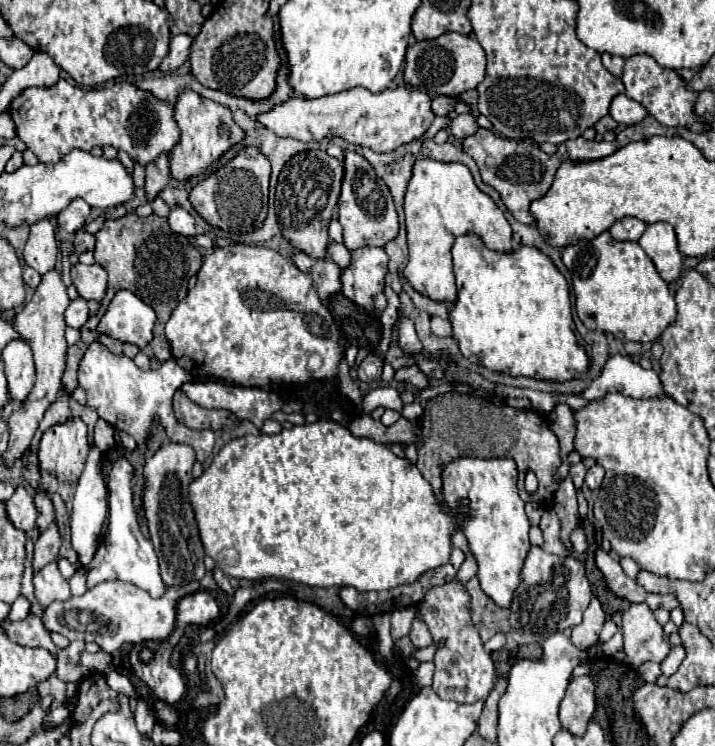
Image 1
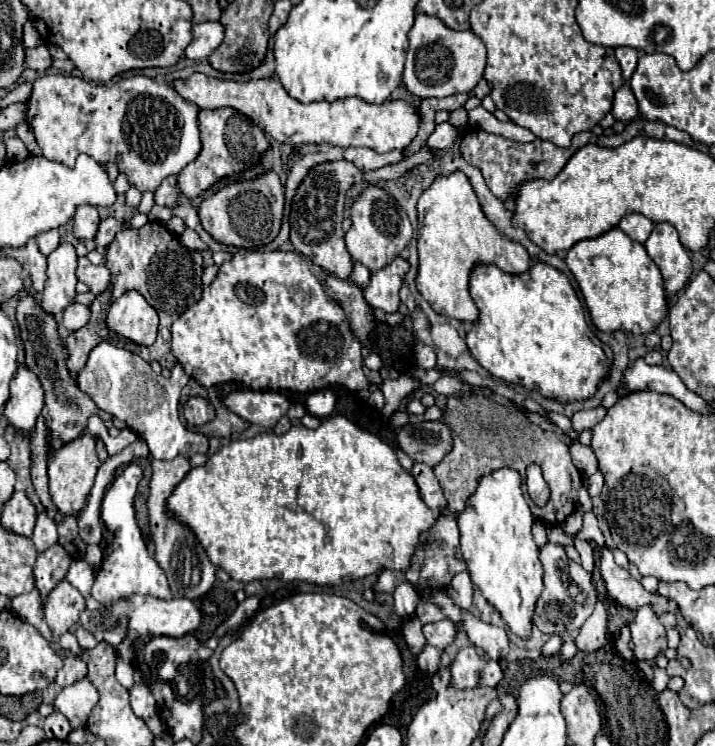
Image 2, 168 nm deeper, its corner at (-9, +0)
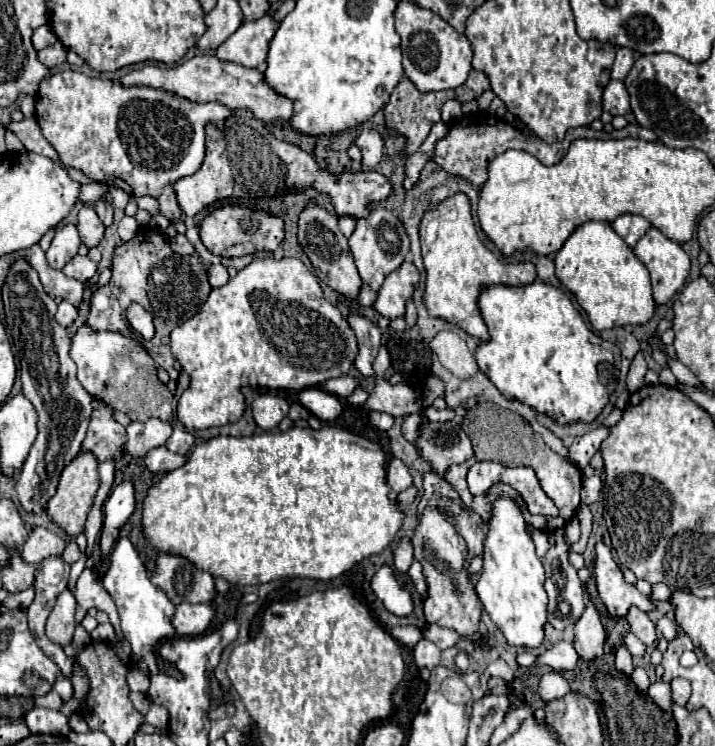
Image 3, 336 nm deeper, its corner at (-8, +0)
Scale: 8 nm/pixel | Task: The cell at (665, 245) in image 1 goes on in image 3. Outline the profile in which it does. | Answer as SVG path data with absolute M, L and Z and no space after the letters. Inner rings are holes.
M650 229L634 247L634 255L646 265L652 279L652 295L656 305L668 303L686 283L690 259L686 251L664 237L658 229Z

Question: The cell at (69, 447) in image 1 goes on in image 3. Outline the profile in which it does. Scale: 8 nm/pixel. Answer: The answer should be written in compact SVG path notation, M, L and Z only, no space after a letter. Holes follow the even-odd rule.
M80 453L70 465L66 465L66 469L62 471L60 483L58 483L58 493L50 499L50 505L46 507L48 517L70 537L76 537L84 531L84 523L88 517L88 511L92 507L94 495L98 491L98 461L92 453Z

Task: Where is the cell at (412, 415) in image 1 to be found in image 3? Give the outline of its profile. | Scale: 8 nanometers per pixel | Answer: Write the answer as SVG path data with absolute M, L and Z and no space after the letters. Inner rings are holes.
M412 413L404 419L404 425L402 425L402 431L404 431L404 437L416 445L416 439L418 439L418 425L420 425L420 415L418 413Z

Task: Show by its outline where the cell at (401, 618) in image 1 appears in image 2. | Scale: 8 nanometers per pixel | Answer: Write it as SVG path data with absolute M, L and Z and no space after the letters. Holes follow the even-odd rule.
M411 615L411 617L401 625L401 635L403 635L403 639L405 639L405 643L407 643L407 647L409 647L409 651L411 651L413 655L417 655L417 653L423 649L423 645L425 645L425 637L423 637L421 627L423 627L423 623L419 621L417 615Z

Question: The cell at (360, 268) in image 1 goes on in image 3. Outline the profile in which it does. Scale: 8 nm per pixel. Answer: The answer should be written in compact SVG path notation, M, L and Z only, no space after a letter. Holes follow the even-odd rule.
M402 263L394 273L390 273L390 277L386 277L374 309L388 319L404 317L406 303L412 299L412 293L418 287L418 279L420 273L414 263Z

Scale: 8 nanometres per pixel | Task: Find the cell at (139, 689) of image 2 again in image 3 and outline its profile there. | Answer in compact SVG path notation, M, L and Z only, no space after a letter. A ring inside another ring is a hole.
M152 705L150 711L146 713L144 721L152 727L158 727L158 729L168 729L168 721L170 721L170 715L166 711L166 707L162 705Z

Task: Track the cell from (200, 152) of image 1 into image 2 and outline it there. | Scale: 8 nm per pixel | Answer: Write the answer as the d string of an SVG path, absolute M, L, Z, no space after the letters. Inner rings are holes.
M201 109L199 111L199 131L201 131L201 151L197 159L193 159L181 173L179 173L179 189L185 197L193 199L201 195L205 189L209 189L215 181L221 177L233 175L249 167L253 161L259 159L259 155L269 147L269 141L265 133L245 115L239 115L235 109ZM227 135L227 141L225 141Z

